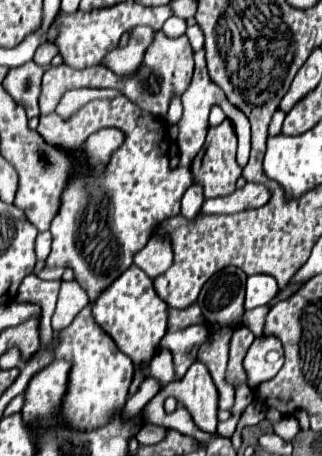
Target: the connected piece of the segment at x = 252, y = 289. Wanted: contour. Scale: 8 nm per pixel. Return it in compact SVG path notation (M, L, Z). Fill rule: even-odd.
M254 274L246 282L246 310L268 304L278 294L278 282L268 274Z

